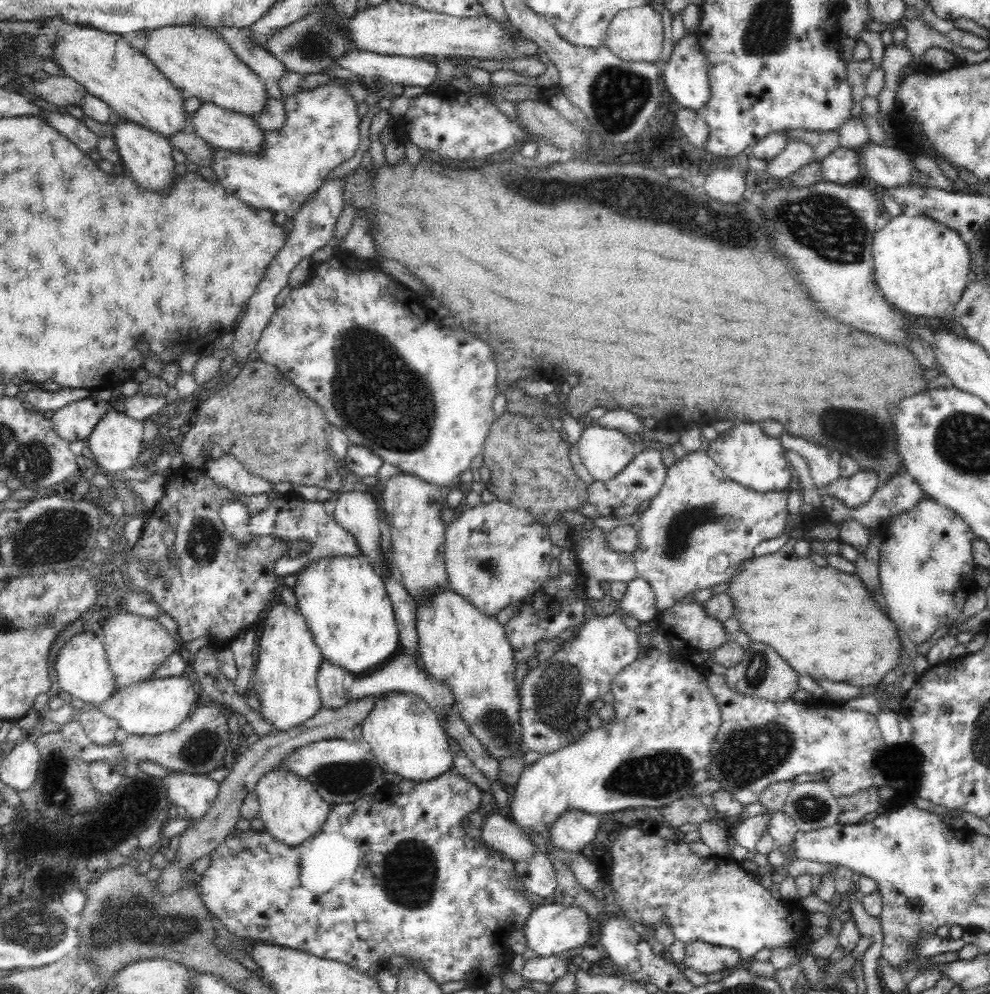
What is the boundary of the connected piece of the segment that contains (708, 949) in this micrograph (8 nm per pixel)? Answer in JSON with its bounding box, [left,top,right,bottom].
[682,941,741,974]

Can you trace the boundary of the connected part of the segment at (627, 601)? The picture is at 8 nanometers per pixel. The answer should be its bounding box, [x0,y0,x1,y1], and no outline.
[618,576,658,623]

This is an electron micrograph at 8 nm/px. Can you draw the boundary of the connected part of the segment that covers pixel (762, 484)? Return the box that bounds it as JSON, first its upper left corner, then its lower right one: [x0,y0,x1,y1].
[705,424,795,492]

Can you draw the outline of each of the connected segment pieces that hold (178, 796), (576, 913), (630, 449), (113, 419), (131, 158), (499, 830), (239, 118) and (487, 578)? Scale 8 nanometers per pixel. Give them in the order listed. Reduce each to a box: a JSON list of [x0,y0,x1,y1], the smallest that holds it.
[[162,771,219,821],[522,902,592,958],[576,422,636,481],[86,405,145,472],[112,117,176,193],[481,814,537,863],[185,102,262,154],[445,499,552,616]]

